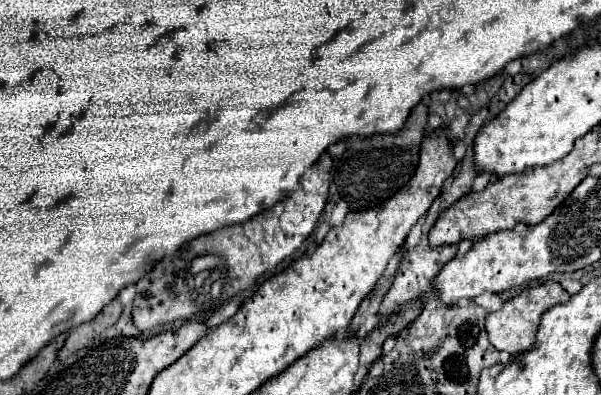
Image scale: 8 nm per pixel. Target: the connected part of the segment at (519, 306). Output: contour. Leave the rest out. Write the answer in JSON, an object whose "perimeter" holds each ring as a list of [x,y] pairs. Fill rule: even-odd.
{"perimeter":[[[548,280],[548,282],[540,284],[540,286],[532,286],[532,288],[524,290],[520,296],[510,298],[508,302],[504,302],[504,306],[500,310],[490,312],[486,316],[486,330],[488,330],[488,338],[490,338],[492,346],[496,350],[504,350],[504,352],[508,352],[512,356],[530,350],[534,346],[534,342],[536,342],[536,330],[538,330],[542,314],[546,310],[550,310],[552,306],[568,302],[568,300],[570,300],[570,294],[554,280]]]}

